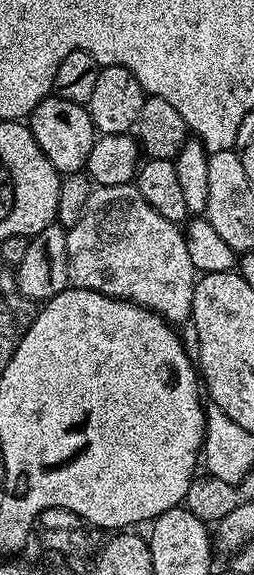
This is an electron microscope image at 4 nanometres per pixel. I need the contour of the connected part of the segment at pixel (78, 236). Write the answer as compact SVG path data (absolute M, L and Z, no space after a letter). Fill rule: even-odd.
M133 183L95 187L80 222L68 229L66 237L73 287L131 300L174 326L190 320L196 273L183 229L155 210Z

